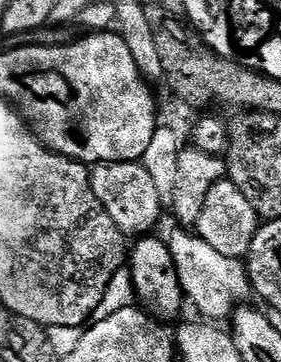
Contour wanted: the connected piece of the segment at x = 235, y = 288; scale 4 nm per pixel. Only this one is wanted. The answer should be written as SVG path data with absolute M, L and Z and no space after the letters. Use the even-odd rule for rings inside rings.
M195 232L174 234L170 237L170 248L176 259L176 269L180 272L180 282L187 300L196 304L198 312L205 313L200 315L208 319L231 318L236 310L247 302L244 300L247 299L253 282L241 258L216 251Z

